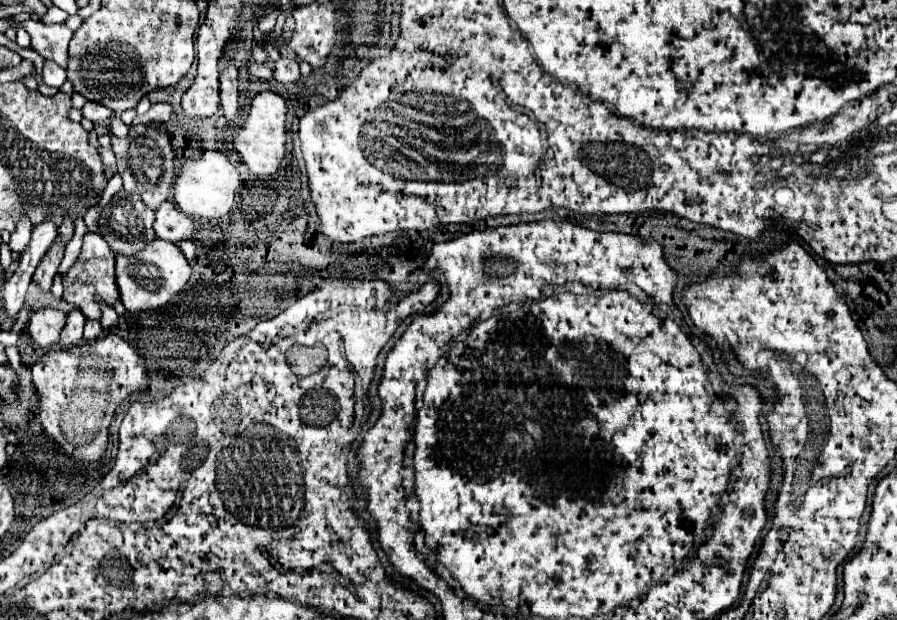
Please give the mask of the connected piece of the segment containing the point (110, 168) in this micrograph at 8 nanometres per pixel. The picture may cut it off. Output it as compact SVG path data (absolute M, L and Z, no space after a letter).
M100 147L100 153L102 153L102 161L104 161L104 173L109 180L116 171L115 154L110 149L104 149L104 147Z

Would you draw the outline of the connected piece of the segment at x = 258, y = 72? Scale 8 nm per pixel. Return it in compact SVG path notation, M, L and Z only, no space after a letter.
M269 58L262 65L255 65L252 67L252 63L249 66L249 74L256 77L259 80L270 80L273 78L275 62Z

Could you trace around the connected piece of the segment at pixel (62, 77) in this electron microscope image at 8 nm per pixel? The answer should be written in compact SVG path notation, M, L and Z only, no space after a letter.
M46 61L42 77L44 77L46 85L60 89L64 85L64 81L66 81L66 71L60 65L54 65L54 61Z

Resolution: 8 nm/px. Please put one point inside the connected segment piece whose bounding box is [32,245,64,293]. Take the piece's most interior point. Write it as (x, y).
(48, 267)

